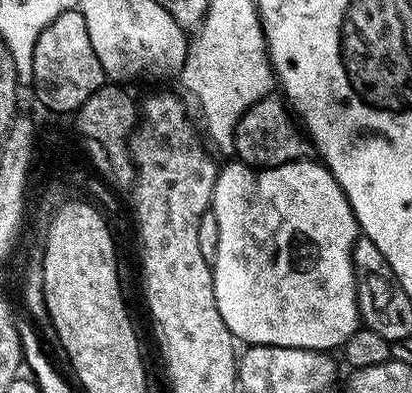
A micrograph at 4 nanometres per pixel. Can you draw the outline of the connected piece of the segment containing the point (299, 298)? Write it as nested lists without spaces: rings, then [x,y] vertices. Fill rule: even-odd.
[[[299,159],[277,165],[271,169],[257,169],[253,165],[245,165],[240,160],[231,160],[231,165],[223,164],[218,171],[214,197],[210,200],[210,208],[216,215],[216,227],[220,231],[220,243],[216,247],[216,259],[212,262],[214,271],[214,290],[216,291],[216,307],[220,307],[220,319],[228,323],[228,331],[247,346],[271,345],[272,347],[296,347],[297,349],[317,349],[334,351],[345,345],[360,328],[358,316],[358,280],[354,274],[354,245],[358,242],[360,230],[358,220],[346,198],[346,192],[336,183],[330,170],[321,160]]]

